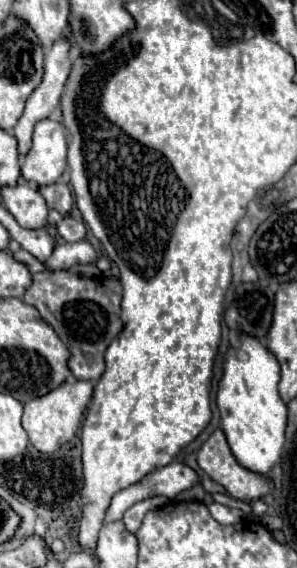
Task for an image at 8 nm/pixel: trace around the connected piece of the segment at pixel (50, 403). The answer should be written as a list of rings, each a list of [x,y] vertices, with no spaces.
[[[67,380],[57,390],[51,390],[47,396],[27,402],[21,422],[29,436],[29,442],[43,454],[57,452],[63,444],[67,444],[75,436],[83,418],[83,410],[87,408],[87,402],[91,400],[91,394],[93,394],[93,382]]]

